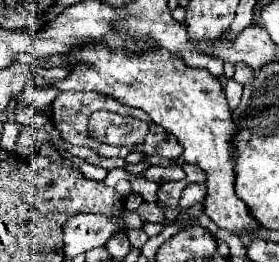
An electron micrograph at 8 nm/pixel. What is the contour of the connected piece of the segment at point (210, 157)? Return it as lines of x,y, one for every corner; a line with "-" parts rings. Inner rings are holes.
88,44
60,58
36,60
32,54
20,54
16,62
44,68
68,66
68,62
72,62
72,78
78,84
78,90
92,90
110,96
124,106
142,108
154,124
162,126
178,138
184,148
184,160
188,164
200,166
206,172
206,216
210,216
218,228
238,238
246,234
254,240
262,226
254,222
248,206
234,192
234,166
238,160
234,138
238,132
232,122
232,110
228,108
220,80
214,78
208,70
186,66
182,58
172,58
172,54
144,50
140,56
126,56
126,50
128,48
112,50
102,44

